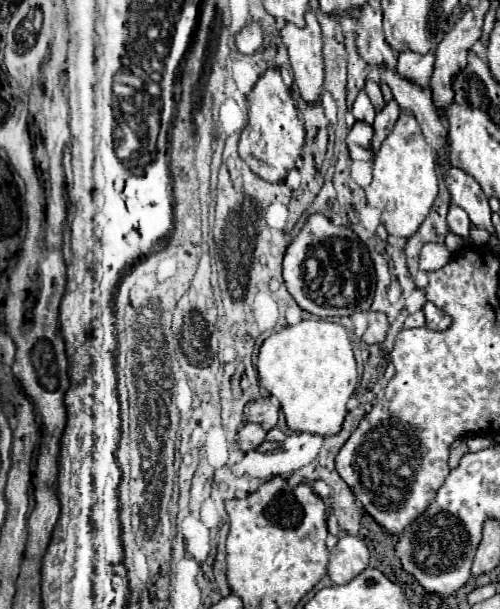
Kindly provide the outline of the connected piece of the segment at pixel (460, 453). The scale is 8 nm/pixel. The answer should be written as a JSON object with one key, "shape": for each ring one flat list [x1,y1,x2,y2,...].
{"shape":[[466,438,457,439,450,448,450,456,448,460,450,468,456,468,461,458,467,453,469,453,469,449,466,444]]}

